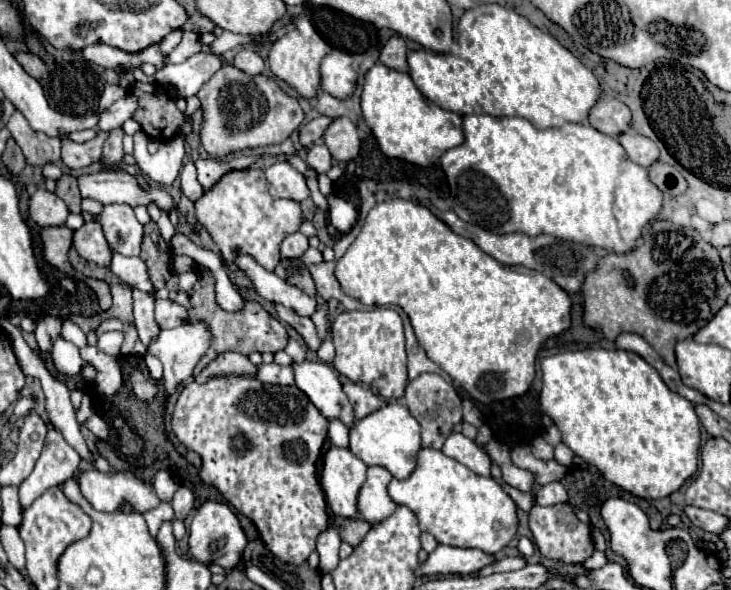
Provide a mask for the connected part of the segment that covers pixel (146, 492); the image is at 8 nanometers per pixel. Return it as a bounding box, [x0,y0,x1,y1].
[80,469,160,513]

